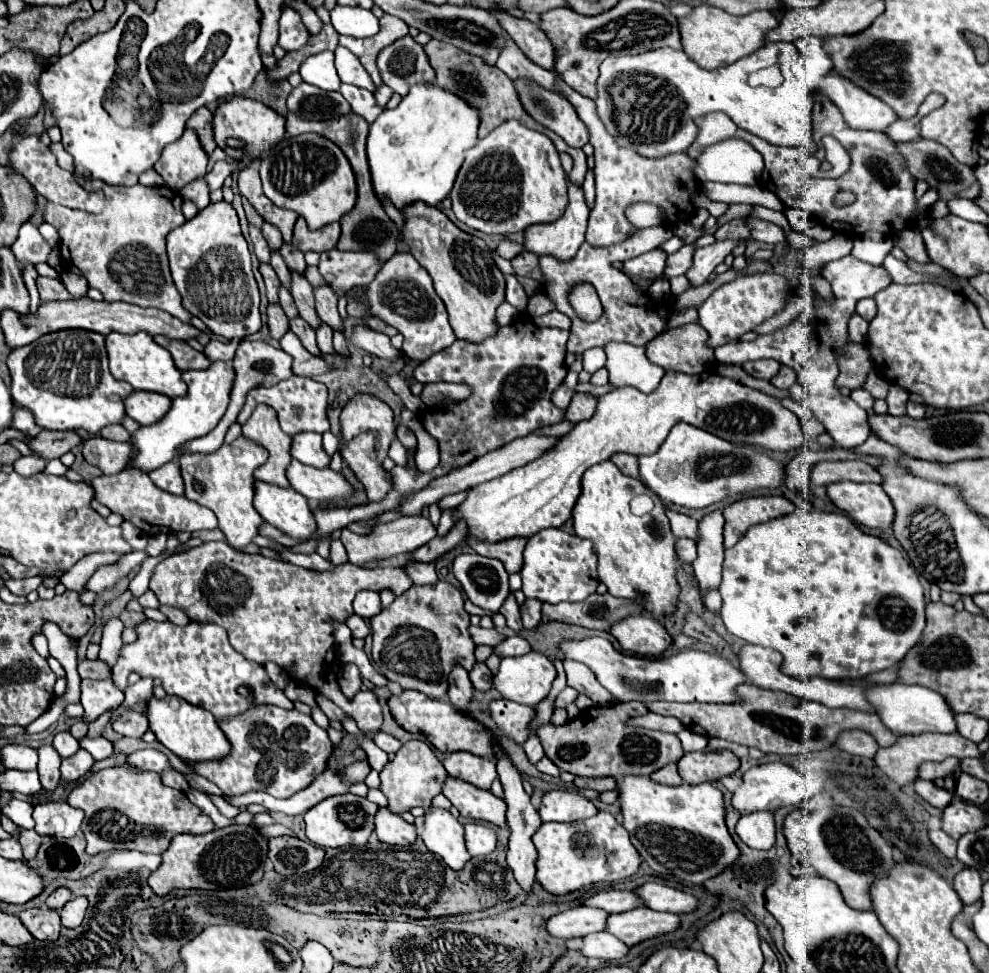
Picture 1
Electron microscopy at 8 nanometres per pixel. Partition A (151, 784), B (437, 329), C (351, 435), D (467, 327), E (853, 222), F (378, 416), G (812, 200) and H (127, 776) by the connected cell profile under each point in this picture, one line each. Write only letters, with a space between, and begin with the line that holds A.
A H
B
C F
D
E G

